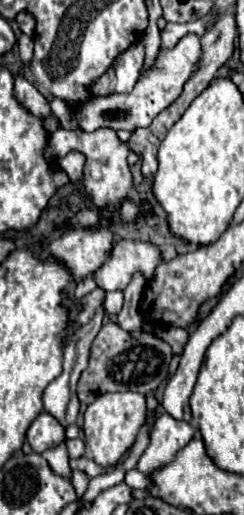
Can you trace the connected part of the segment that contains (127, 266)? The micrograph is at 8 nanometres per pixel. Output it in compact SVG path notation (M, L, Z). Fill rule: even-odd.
M118 239L110 257L100 269L96 269L94 279L104 291L124 291L136 273L142 273L146 283L150 283L160 263L162 255L154 243Z

